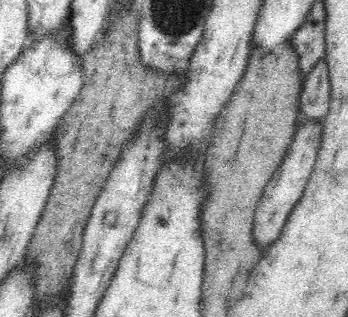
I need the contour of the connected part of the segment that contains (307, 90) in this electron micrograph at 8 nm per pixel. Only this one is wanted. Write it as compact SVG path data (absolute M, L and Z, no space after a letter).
M320 60L303 80L299 96L299 112L302 119L317 123L325 119L330 102L330 81L326 60Z

